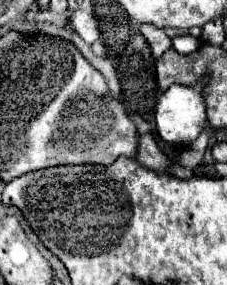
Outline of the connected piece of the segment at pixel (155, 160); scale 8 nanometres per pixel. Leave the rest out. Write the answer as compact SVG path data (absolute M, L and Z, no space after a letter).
M152 133L140 135L138 139L138 151L136 151L136 161L152 171L160 171L160 173L168 173L168 165L172 163L156 145Z

